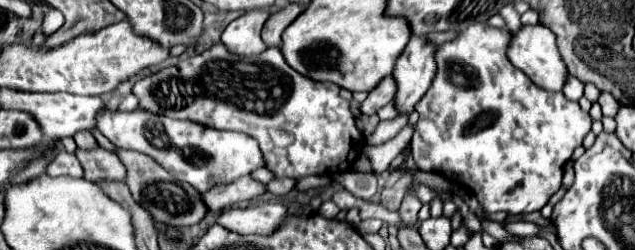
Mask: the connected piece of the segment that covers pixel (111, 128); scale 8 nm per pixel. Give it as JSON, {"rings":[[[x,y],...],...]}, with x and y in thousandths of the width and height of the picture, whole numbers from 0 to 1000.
{"rings":[[[165,444],[153,460],[153,516],[184,588],[209,596],[241,628],[257,676],[282,724],[304,740],[313,772],[329,764],[345,732],[361,732],[398,676],[414,668],[414,620],[402,556],[376,524],[345,524],[301,484],[263,476],[260,460],[231,460],[231,444]]]}

